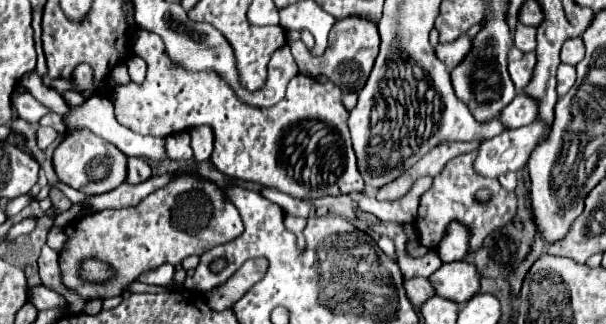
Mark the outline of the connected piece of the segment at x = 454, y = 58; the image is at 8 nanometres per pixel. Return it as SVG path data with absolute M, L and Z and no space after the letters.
M466 35L458 37L452 43L438 43L436 45L436 55L448 67L448 71L452 71L464 59L464 55L468 51L470 51L470 37L466 37Z

